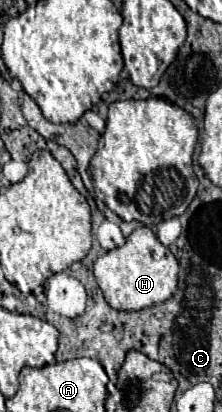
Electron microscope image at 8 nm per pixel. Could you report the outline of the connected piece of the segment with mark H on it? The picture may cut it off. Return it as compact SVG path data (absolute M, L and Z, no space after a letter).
M142 225L134 229L130 237L126 237L122 247L108 251L94 261L94 277L112 309L140 311L174 295L178 283L178 261L170 249L158 241L152 229Z

